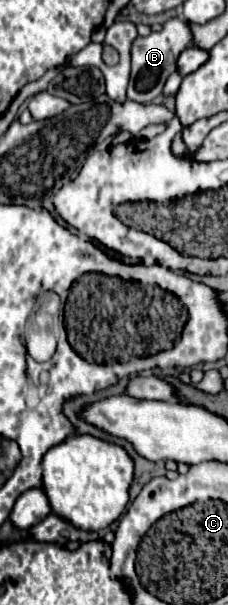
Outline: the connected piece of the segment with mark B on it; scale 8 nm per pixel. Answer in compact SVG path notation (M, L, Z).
M178 17L164 23L162 31L152 31L148 37L138 35L132 43L132 71L126 97L138 103L150 103L156 99L162 93L168 75L176 71L176 59L186 47L190 47L190 29Z

